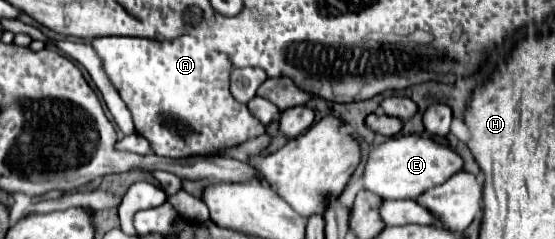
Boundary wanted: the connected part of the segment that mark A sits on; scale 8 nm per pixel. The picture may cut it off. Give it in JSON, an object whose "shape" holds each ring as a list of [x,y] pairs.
{"shape":[[[97,37],[91,39],[89,45],[99,55],[105,75],[111,85],[117,89],[119,97],[131,111],[135,129],[139,135],[149,139],[153,153],[163,157],[191,157],[191,155],[211,155],[217,149],[233,147],[237,143],[245,143],[251,137],[259,137],[265,133],[265,125],[261,125],[247,109],[247,105],[237,103],[229,93],[229,73],[233,65],[221,53],[209,51],[195,37],[179,37],[175,41],[155,41],[155,39],[139,39],[139,37]]]}

